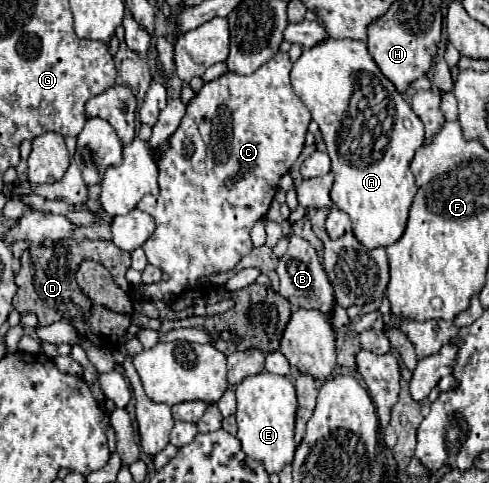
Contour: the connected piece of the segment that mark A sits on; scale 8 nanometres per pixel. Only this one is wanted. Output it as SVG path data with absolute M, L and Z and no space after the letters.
M325 39L321 45L315 45L311 47L309 51L305 49L301 53L301 57L295 61L293 69L291 69L291 85L293 85L293 91L297 93L297 97L305 103L305 107L311 111L311 117L313 121L319 125L319 131L323 135L323 141L327 145L327 153L331 157L331 173L335 177L335 183L333 183L333 189L331 189L331 201L337 209L345 211L351 221L353 221L353 231L355 231L355 237L367 247L367 249L375 249L375 247L389 247L393 245L405 231L407 227L407 219L409 219L409 209L411 209L411 203L413 203L413 197L417 193L417 187L415 187L415 179L413 179L413 173L409 169L417 149L423 145L423 123L421 119L413 113L413 109L409 107L409 103L403 99L403 95L395 89L395 85L381 73L381 69L377 67L377 63L373 61L371 53L367 51L367 43L363 41L353 41L353 39Z

